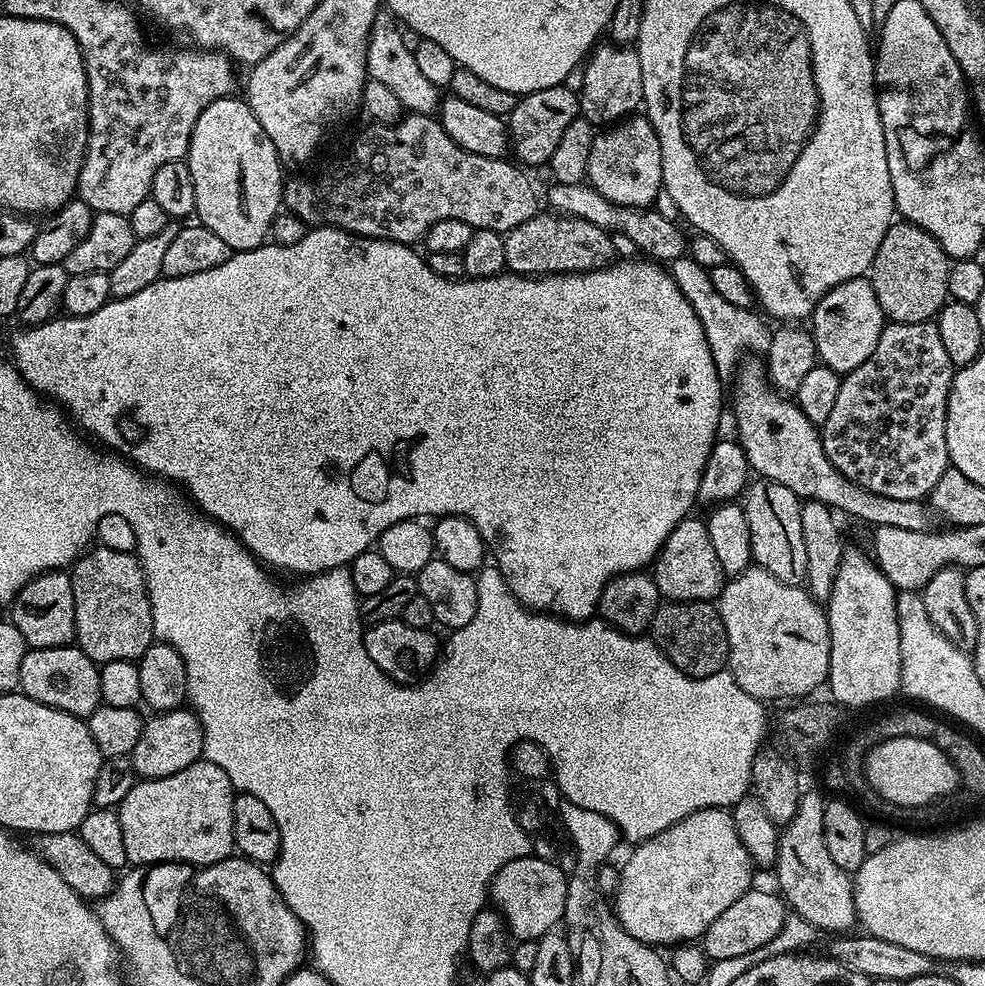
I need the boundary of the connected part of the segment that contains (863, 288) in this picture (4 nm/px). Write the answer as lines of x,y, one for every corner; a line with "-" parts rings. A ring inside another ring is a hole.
859,276
834,286
816,304
810,317
810,331
816,343
819,363
838,373
853,372
878,346
886,317
874,294
871,279

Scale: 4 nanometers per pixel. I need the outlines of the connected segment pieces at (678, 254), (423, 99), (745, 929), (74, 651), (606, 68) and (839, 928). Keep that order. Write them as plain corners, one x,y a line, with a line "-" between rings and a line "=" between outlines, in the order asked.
587,182
583,184
553,183
551,187
552,189
548,192
547,207
549,209
565,216
594,222
594,226
598,226
609,234
614,232
626,234
647,259
659,262
661,265
668,266
673,260
685,259
688,240
686,235
684,236
683,230
679,228
681,225
670,218
662,218
662,214
658,214
655,207
627,208
618,206
614,202
602,198
602,194
598,194
598,190
=
381,10
374,18
372,33
368,39
368,53
366,54
366,66
368,75
374,82
382,82
383,85
398,97
403,107
412,114
432,114
437,111
442,99
441,89
434,86
422,75
419,66
414,63
412,48
403,42
404,32
391,12
=
749,888
738,902
733,902
725,912
718,914
718,918
714,918
714,922
710,922
702,937
702,951
709,961
751,957
754,950
770,942
780,932
788,915
785,901
775,891
772,893
758,888
=
79,646
28,648
22,658
19,691
46,706
81,718
91,716
102,703
99,667
=
615,42
601,43
583,65
585,82
578,93
580,116
593,126
611,126
635,113
644,103
642,62
638,62
635,47
=
805,791
798,802
798,814
780,832
780,845
776,851
776,880
780,883
778,892
786,901
787,907
795,915
802,917
806,922
812,923
821,933
844,934
857,927
856,899
852,889
854,880
849,873
843,872
835,862
830,859
830,853
826,850
826,838
824,837
824,805
825,797
820,797
816,792

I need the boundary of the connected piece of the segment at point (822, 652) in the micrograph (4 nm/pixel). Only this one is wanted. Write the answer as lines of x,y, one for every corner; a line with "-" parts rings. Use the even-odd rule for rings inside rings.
750,566
725,583
718,597
718,607
728,639
727,669
738,686
752,697
761,702
780,698
796,700
807,697
804,695
827,681
830,662
828,618
821,601
814,599
807,587
787,584
762,567

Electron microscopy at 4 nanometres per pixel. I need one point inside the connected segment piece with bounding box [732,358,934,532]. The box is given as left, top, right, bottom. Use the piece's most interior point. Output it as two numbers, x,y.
781,444

